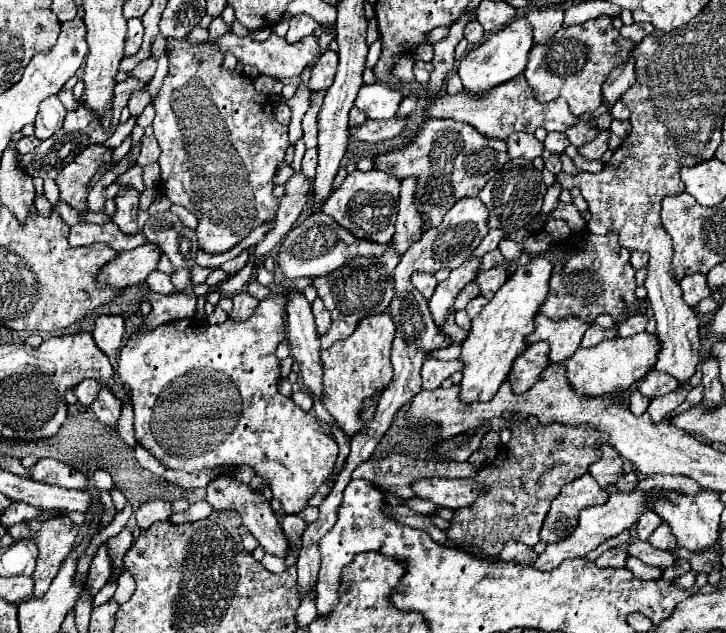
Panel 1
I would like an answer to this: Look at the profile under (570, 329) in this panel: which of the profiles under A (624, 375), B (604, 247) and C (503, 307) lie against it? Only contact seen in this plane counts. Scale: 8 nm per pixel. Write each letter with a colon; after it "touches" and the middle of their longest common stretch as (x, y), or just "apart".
A: touches (572, 354)
B: touches (565, 318)
C: touches (531, 331)

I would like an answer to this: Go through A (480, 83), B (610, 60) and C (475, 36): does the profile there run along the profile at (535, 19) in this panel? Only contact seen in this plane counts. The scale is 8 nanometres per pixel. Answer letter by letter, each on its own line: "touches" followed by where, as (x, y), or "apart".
A: touches (531, 29)
B: touches (550, 40)
C: apart

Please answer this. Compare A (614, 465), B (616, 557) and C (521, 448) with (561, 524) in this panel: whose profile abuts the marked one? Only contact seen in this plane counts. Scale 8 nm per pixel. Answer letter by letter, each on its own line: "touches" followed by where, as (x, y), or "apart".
A: touches (595, 480)
B: apart
C: touches (554, 498)

